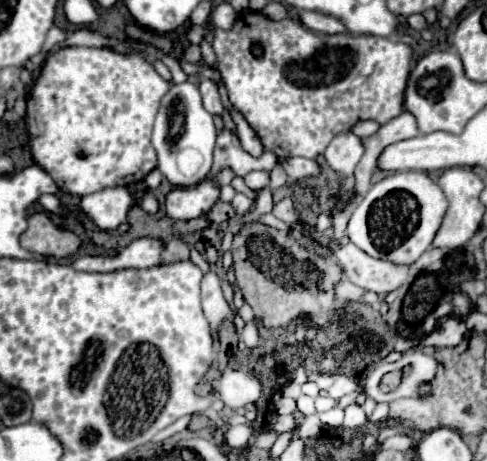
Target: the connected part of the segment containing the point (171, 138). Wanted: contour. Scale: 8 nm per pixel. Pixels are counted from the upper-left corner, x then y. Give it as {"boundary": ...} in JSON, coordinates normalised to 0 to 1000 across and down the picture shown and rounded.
{"boundary":[[[374,178],[353,187],[329,221],[329,239],[316,265],[312,317],[324,334],[324,369],[353,403],[398,403],[419,390],[435,364],[435,330],[444,312],[444,278],[435,247],[415,230],[407,187],[394,178]]]}

